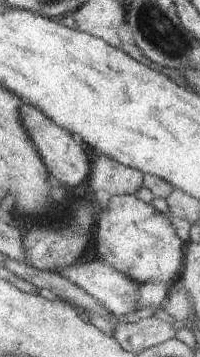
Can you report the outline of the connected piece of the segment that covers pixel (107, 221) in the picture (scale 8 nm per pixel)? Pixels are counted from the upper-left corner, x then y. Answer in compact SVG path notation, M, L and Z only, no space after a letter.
M134 194L108 195L96 226L95 249L106 265L139 285L173 283L183 264L184 245L169 215L160 213Z

